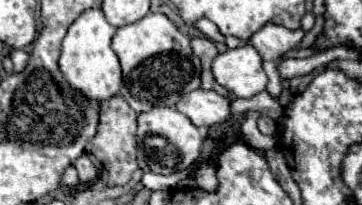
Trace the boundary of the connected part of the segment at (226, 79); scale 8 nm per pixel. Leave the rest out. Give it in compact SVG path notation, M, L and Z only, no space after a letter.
M252 44L218 54L212 72L216 82L236 98L254 98L266 90L268 78L262 70L262 58Z

